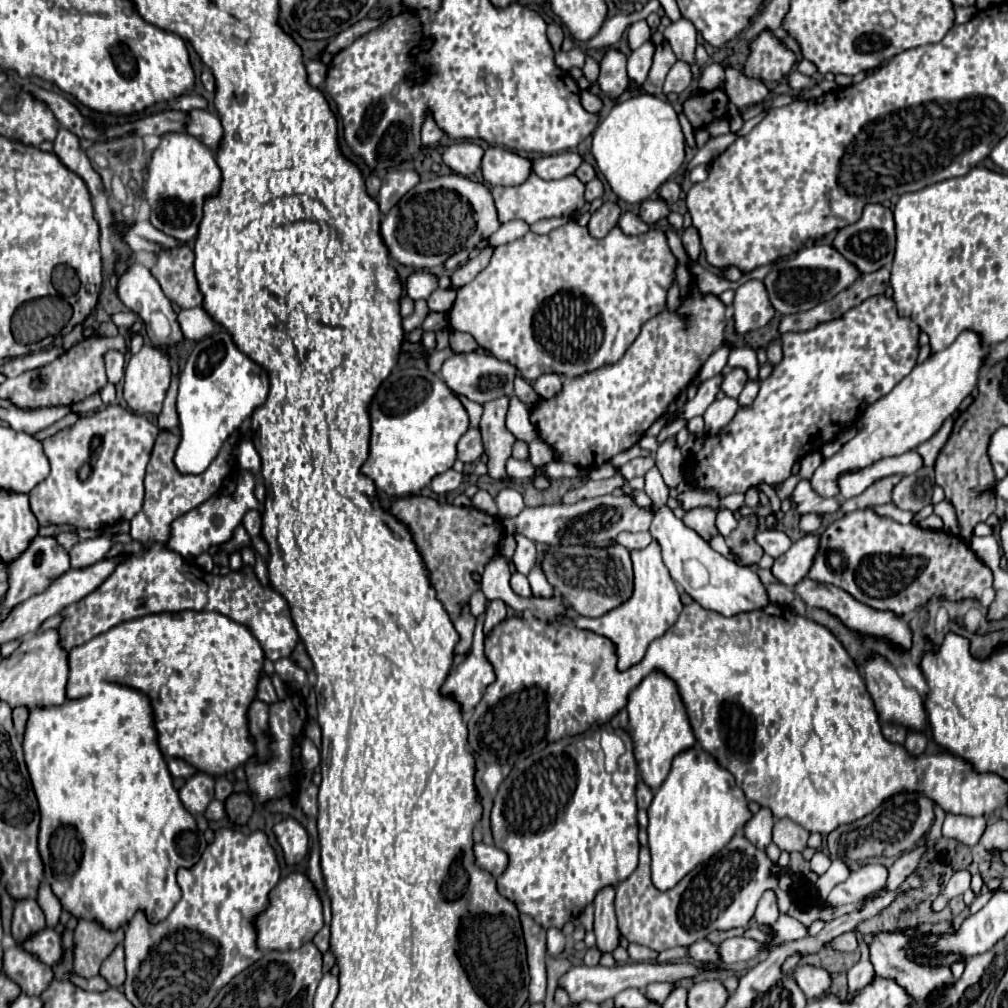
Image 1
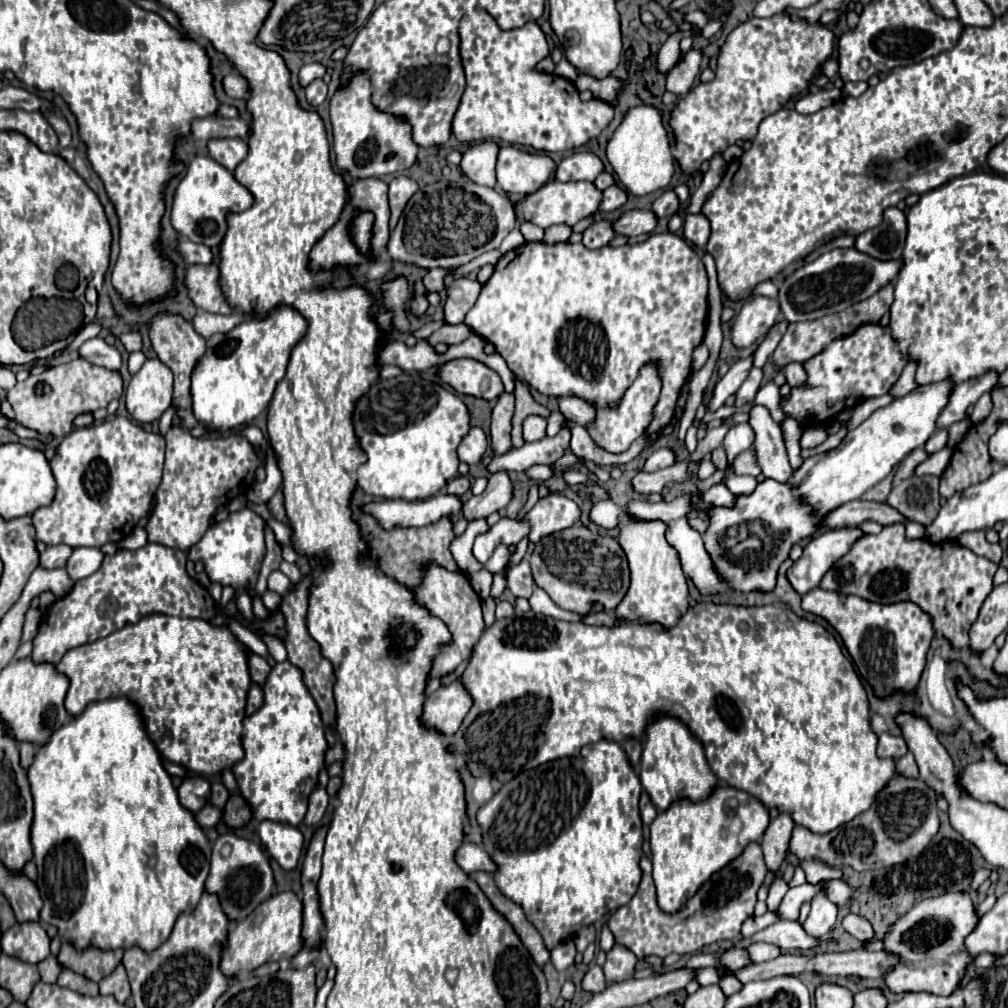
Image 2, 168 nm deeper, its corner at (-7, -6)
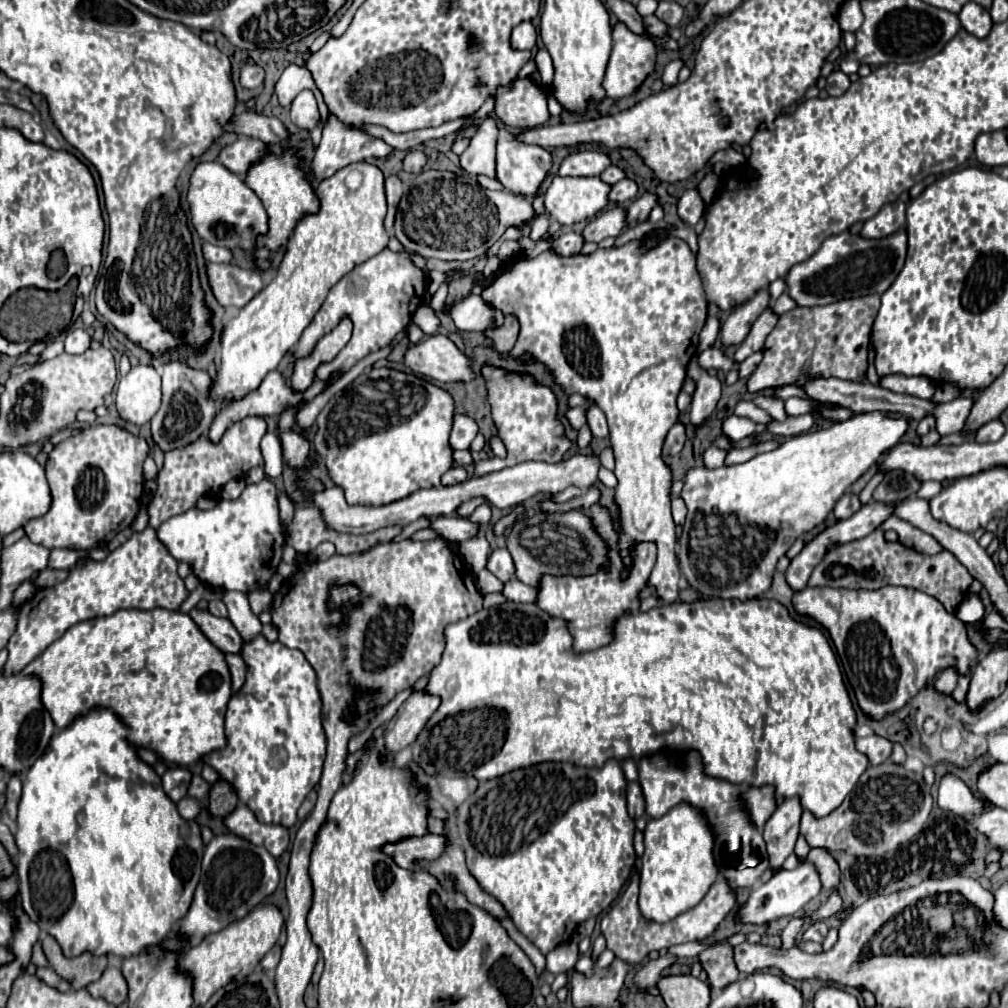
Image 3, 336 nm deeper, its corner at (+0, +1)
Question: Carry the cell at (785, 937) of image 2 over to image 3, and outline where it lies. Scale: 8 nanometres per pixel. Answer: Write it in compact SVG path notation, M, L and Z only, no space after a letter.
M667 953L665 957L659 957L659 959L655 959L655 961L647 961L647 963L633 975L633 985L635 985L637 989L651 989L651 987L657 983L657 979L661 977L661 971L663 971L665 967L669 967L671 963L675 963L675 961L677 961L677 957L671 955L671 953Z

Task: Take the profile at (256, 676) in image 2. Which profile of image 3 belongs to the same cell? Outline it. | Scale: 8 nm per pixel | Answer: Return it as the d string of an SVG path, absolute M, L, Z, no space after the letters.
M191 609L189 617L197 623L201 633L221 651L225 653L241 653L241 635L233 627L229 619L221 619L211 615L209 611Z

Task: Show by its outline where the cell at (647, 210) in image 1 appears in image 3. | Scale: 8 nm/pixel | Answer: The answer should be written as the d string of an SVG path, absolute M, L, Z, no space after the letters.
M613 207L613 209L607 209L607 211L599 213L597 217L593 217L585 225L581 235L583 235L585 241L599 243L605 237L617 237L623 231L625 225L627 225L625 209L623 207Z

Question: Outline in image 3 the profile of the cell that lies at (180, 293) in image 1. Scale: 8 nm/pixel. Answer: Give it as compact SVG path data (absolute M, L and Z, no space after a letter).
M207 263L207 275L213 295L223 307L245 307L261 289L261 275L231 263Z

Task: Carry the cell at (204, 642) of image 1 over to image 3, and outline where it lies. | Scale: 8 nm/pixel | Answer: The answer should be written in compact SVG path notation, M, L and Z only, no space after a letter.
M119 609L107 617L75 623L63 633L63 637L35 657L21 675L33 675L41 681L41 703L49 711L57 729L65 729L75 717L103 707L113 711L129 729L127 739L131 745L147 747L161 759L181 767L197 763L205 753L225 747L223 715L233 693L229 667L223 653L185 613L169 613L167 609Z

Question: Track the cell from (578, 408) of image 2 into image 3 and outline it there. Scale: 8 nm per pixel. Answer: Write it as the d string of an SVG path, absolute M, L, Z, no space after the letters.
M593 405L593 407L587 411L587 421L589 421L589 427L591 427L593 437L597 437L597 439L605 439L605 437L609 437L609 429L607 429L605 413L603 413L597 405Z

